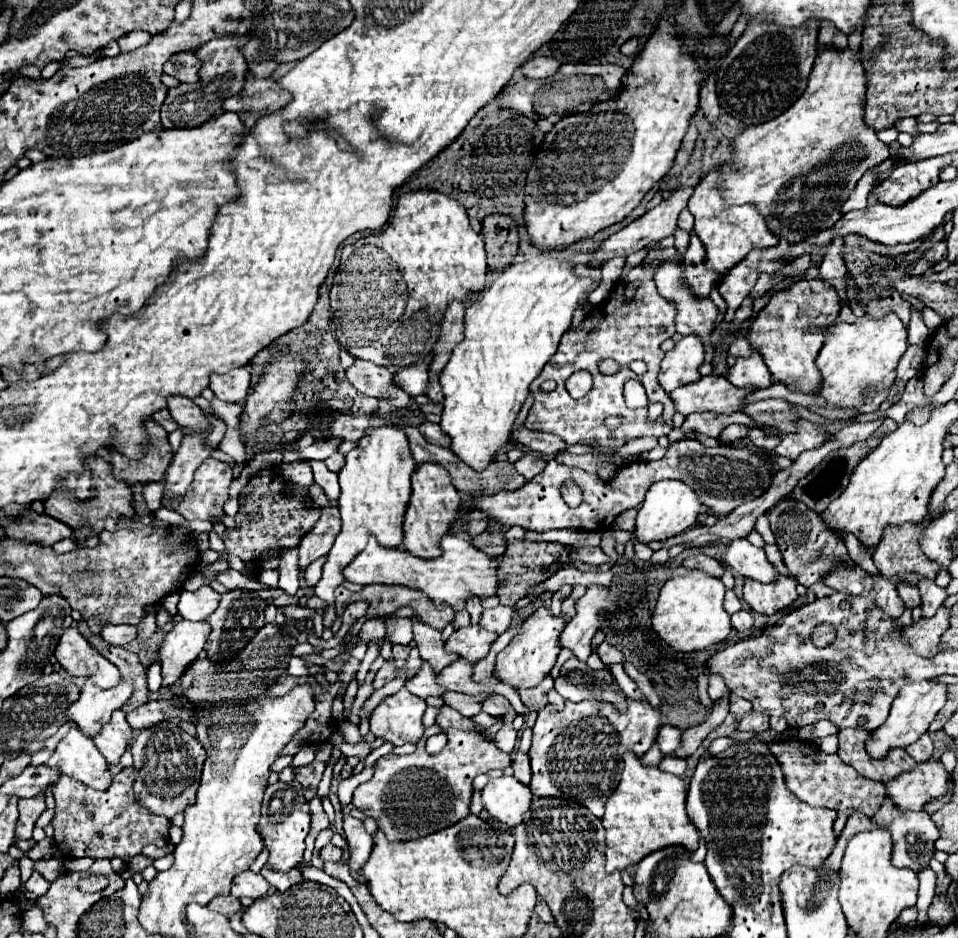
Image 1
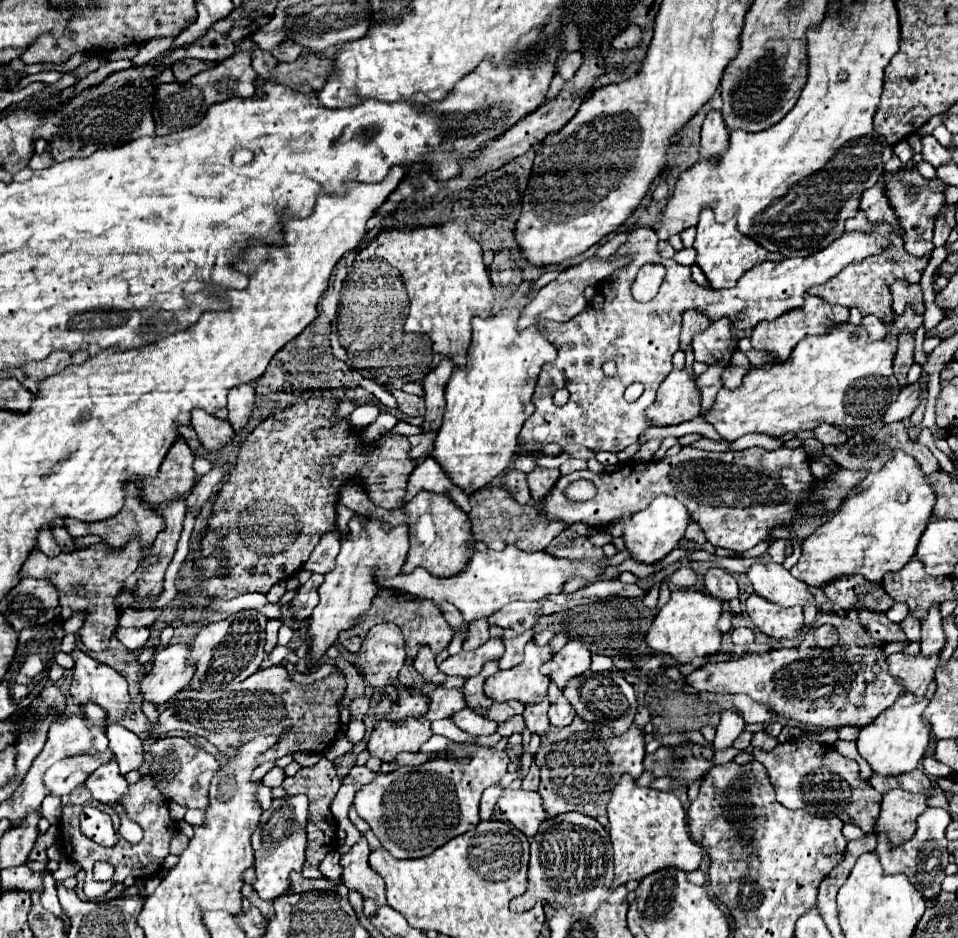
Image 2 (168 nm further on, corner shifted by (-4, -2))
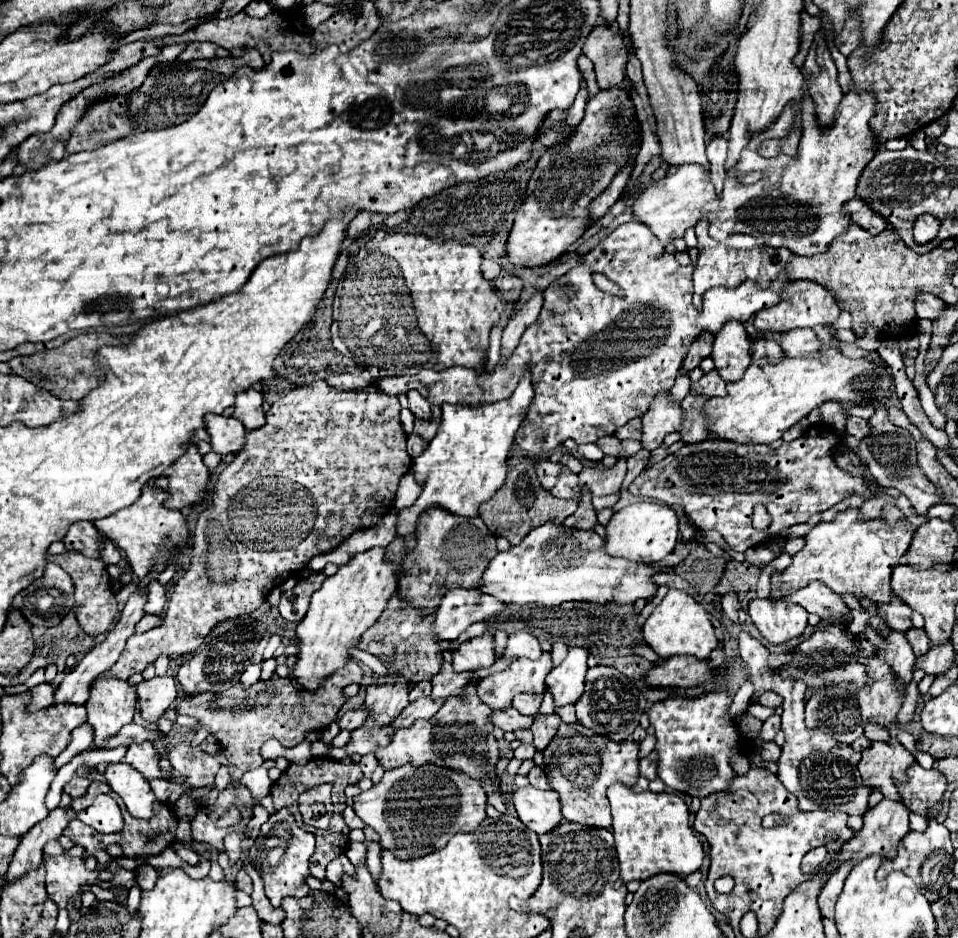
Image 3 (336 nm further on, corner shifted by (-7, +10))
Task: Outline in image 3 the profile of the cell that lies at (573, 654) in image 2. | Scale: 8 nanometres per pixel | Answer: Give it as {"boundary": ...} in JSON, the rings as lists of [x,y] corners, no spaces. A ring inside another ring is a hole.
{"boundary":[[[569,647],[565,661],[551,669],[547,675],[547,689],[553,695],[555,707],[575,705],[585,693],[583,681],[587,673],[587,651],[581,647]]]}

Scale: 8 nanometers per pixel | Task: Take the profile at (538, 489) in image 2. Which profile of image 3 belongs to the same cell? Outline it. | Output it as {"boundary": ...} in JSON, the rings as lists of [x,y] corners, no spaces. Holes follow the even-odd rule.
{"boundary":[[[563,469],[561,479],[559,479],[557,487],[551,491],[551,495],[553,497],[561,497],[561,499],[573,499],[573,501],[577,501],[581,497],[577,475],[571,473],[569,469]]]}

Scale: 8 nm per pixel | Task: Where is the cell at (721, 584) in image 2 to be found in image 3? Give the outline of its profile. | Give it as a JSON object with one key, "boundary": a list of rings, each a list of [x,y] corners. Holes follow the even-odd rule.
{"boundary":[[[727,593],[727,595],[721,599],[721,609],[723,609],[723,613],[725,613],[733,623],[739,623],[739,609],[741,609],[741,605],[739,605],[735,593]]]}

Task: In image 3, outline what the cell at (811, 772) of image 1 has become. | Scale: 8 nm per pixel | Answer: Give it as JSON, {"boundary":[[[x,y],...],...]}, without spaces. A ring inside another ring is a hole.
{"boundary":[[[745,631],[739,637],[739,653],[747,665],[749,681],[755,687],[753,697],[763,695],[765,691],[775,691],[783,697],[783,733],[785,745],[779,759],[779,781],[787,787],[789,793],[797,797],[799,811],[841,811],[847,815],[863,815],[867,811],[867,799],[871,791],[863,785],[861,775],[857,773],[857,763],[861,761],[861,753],[853,751],[851,745],[841,745],[833,741],[827,733],[817,729],[807,729],[803,721],[803,707],[805,707],[805,689],[803,681],[783,679],[777,669],[769,667],[769,651],[757,639],[747,635]]]}

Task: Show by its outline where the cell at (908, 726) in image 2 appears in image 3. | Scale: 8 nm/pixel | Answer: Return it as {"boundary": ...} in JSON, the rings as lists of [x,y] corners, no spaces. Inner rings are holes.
{"boundary":[[[891,739],[891,743],[873,743],[871,749],[863,751],[863,759],[857,767],[863,783],[871,791],[879,791],[891,801],[903,801],[895,787],[897,783],[907,781],[907,769],[913,763],[913,755],[901,743]]]}

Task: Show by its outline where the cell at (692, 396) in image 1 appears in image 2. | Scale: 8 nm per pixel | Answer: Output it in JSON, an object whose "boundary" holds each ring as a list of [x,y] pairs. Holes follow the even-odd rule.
{"boundary":[[[834,329],[824,337],[808,337],[796,345],[790,361],[784,365],[770,363],[766,369],[752,369],[746,375],[744,385],[738,389],[722,387],[716,395],[714,405],[704,413],[704,419],[716,427],[716,431],[726,441],[736,441],[746,433],[766,433],[774,437],[782,437],[786,433],[796,433],[804,429],[814,429],[820,423],[830,423],[842,429],[860,429],[880,421],[884,411],[898,399],[896,393],[896,377],[892,373],[892,359],[896,355],[896,347],[886,339],[872,341],[864,329],[856,333],[848,333],[844,329]]]}

